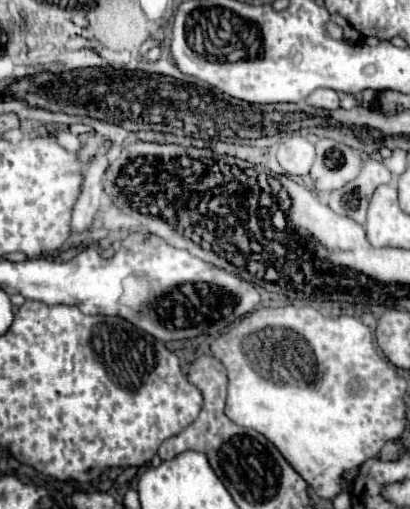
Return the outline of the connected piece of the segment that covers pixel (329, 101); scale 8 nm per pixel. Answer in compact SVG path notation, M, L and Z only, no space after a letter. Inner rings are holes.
M321 88L321 90L315 90L315 92L307 98L307 104L309 104L309 106L315 106L315 108L335 110L335 108L339 108L339 96L337 96L335 90Z

